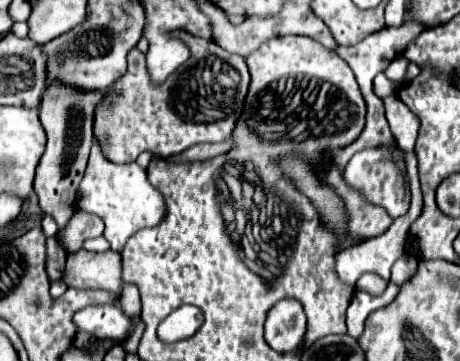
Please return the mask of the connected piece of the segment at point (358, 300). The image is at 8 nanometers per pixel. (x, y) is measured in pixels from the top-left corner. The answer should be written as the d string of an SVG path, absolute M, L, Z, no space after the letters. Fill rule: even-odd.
M389 282L385 292L379 294L379 296L367 294L363 290L356 291L346 311L347 333L353 334L353 338L359 338L361 332L363 332L365 318L371 312L375 312L377 308L383 308L389 302L393 302L393 298L397 296L397 290L399 290L399 286Z

